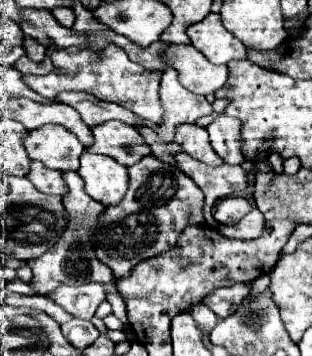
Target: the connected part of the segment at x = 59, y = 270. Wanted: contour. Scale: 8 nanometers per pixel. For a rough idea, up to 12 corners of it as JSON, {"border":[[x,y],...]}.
{"border":[[65,172],[69,214],[61,240],[27,262],[31,290],[111,282],[95,258],[91,234],[105,210]]}

